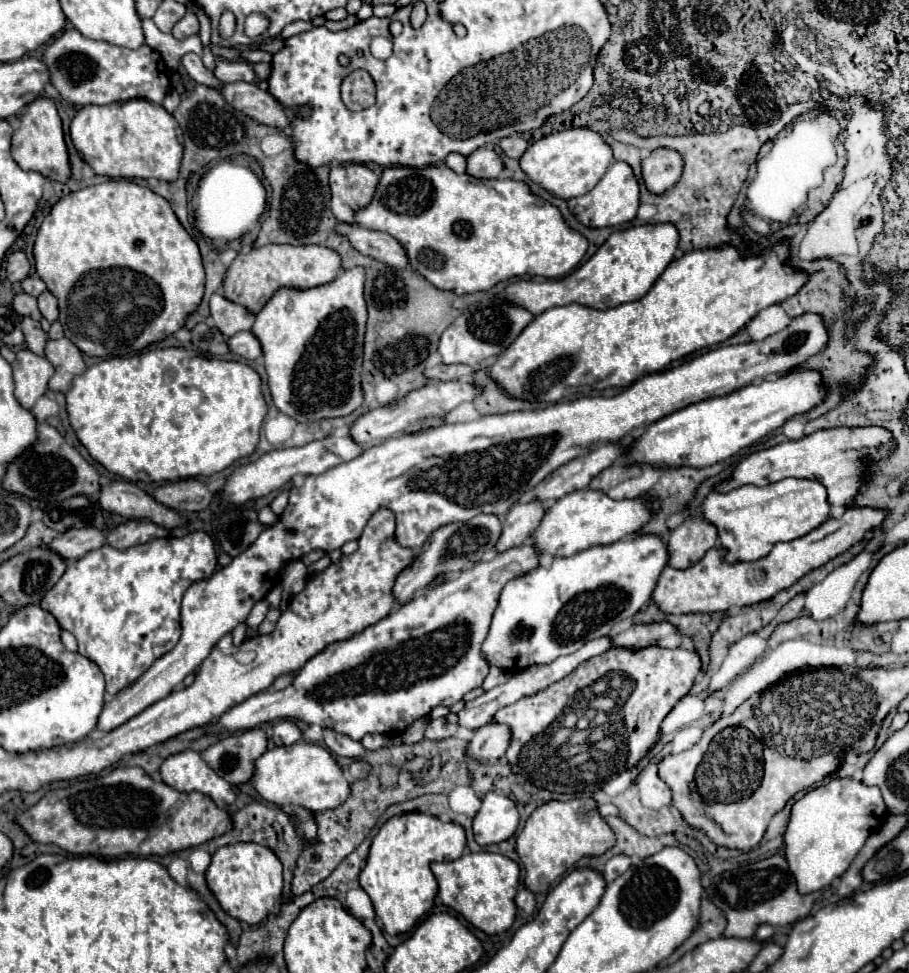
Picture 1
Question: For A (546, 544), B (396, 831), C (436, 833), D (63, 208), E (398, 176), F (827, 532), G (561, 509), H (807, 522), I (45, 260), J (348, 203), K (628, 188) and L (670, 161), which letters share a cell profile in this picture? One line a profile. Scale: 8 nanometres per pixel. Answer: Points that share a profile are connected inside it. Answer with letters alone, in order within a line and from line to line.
A G
B C
D I
E
F
H
J
K
L

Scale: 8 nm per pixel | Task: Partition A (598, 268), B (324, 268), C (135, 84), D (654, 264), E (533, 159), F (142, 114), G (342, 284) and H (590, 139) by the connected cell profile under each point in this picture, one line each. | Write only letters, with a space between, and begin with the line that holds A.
A D
B
C
E H
F
G

